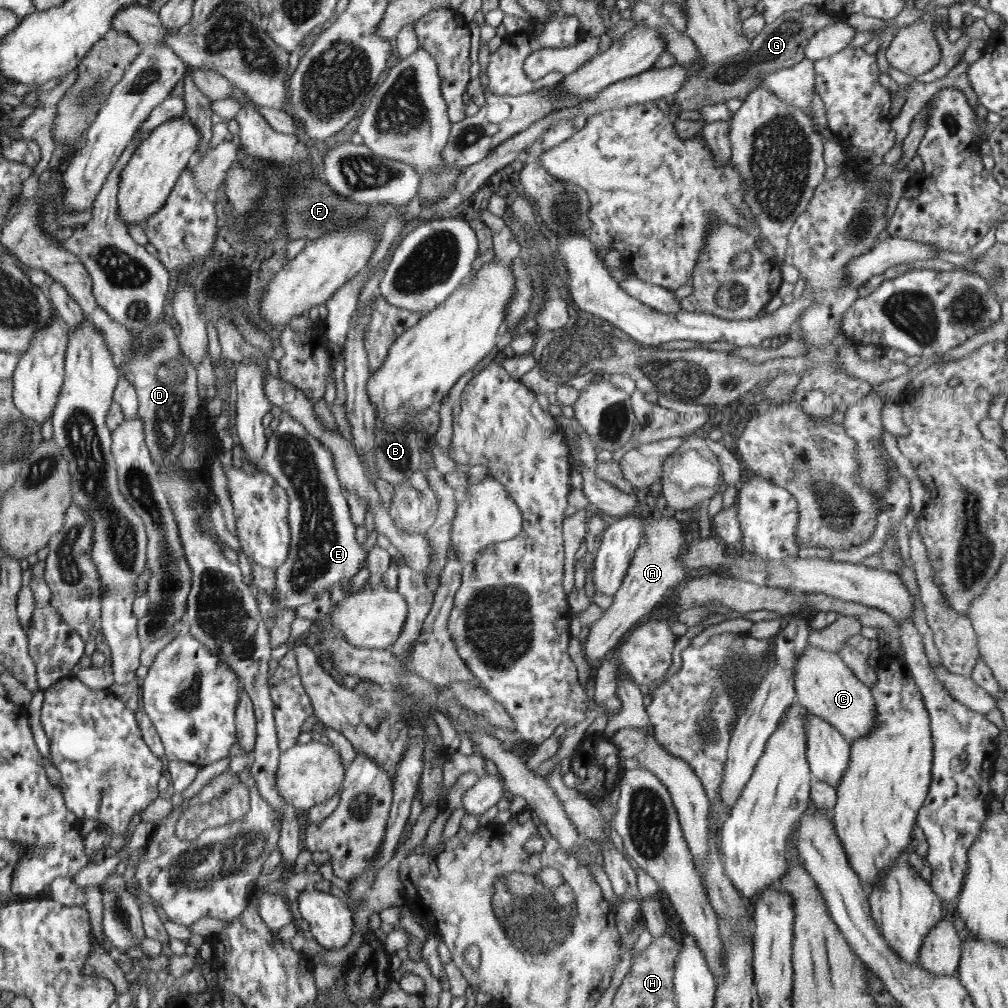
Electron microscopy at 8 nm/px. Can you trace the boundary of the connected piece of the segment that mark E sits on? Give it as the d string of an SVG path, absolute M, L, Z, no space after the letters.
M286 412L281 414L267 445L259 468L277 480L288 494L292 530L289 558L276 568L276 592L282 606L294 609L316 600L334 584L340 587L345 578L356 576L367 554L356 540L349 501L342 494L340 478L336 478L336 458L330 450Z

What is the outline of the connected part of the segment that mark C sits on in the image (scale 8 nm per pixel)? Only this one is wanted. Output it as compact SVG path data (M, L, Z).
M808 644L795 664L795 701L834 726L850 743L876 727L877 712L871 687L858 680L838 652Z

